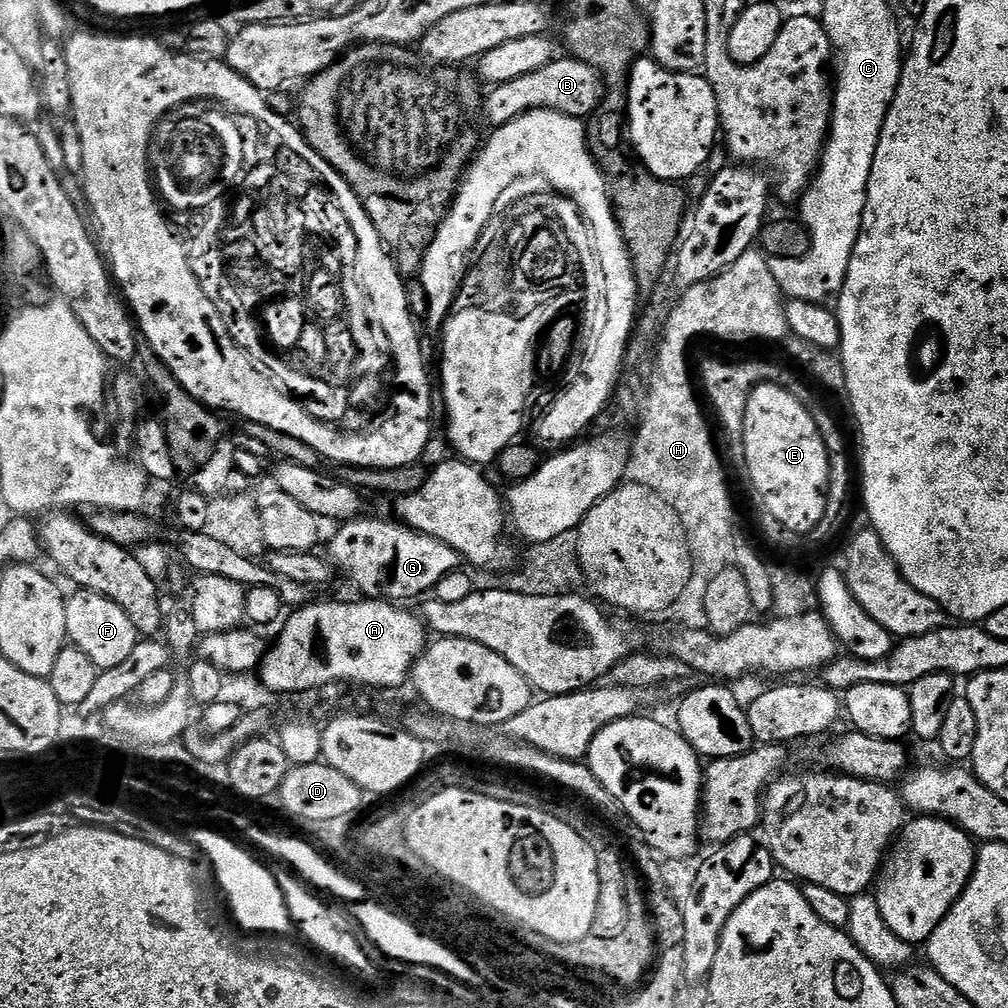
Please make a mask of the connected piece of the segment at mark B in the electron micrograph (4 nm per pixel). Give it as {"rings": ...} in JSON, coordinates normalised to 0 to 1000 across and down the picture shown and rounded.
{"rings":[[[553,58],[547,60],[542,65],[538,65],[538,69],[530,69],[530,73],[518,73],[518,77],[510,77],[501,83],[491,84],[487,88],[488,91],[479,96],[478,99],[478,115],[484,118],[488,125],[497,123],[505,123],[510,117],[514,117],[523,111],[529,111],[531,107],[545,107],[548,111],[557,111],[563,115],[570,115],[572,117],[587,117],[592,114],[591,111],[601,99],[601,84],[598,75],[593,69],[589,69],[589,65],[585,65],[581,62],[570,58]]]}

